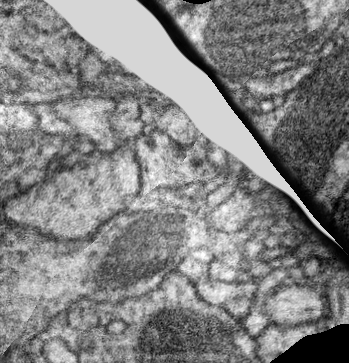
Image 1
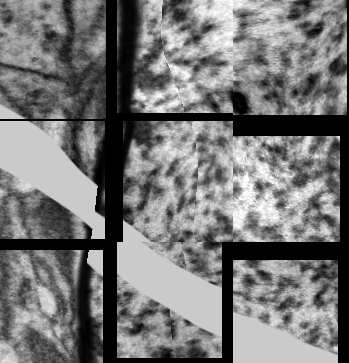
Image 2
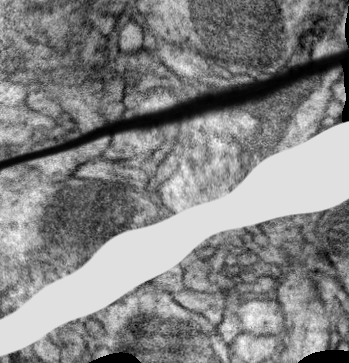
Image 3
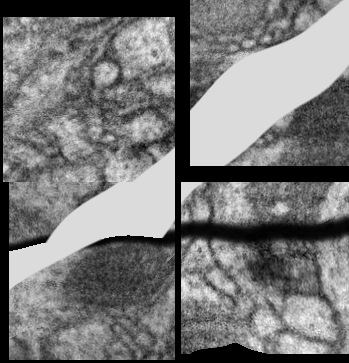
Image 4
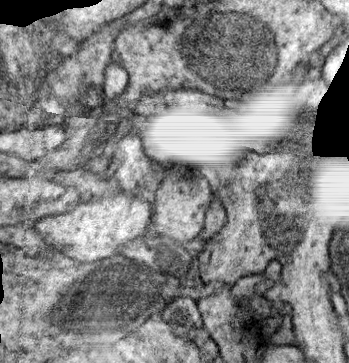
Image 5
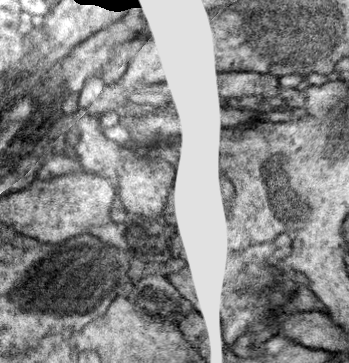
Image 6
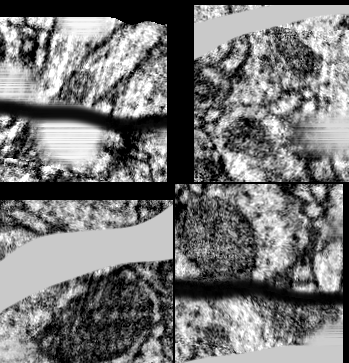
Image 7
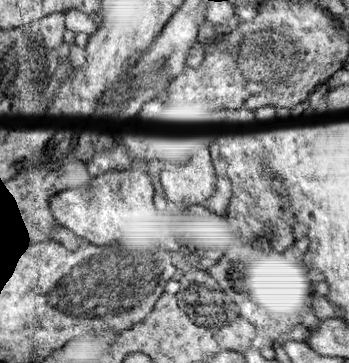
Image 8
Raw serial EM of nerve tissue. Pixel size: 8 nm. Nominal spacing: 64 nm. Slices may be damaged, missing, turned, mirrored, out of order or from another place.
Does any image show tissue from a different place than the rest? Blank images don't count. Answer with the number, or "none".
2

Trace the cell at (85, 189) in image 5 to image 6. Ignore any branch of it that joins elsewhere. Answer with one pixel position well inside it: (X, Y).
(55, 164)

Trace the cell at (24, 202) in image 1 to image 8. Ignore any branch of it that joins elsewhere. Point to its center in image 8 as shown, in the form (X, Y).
(109, 211)

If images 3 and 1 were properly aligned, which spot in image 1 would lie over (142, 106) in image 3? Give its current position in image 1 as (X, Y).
(159, 122)

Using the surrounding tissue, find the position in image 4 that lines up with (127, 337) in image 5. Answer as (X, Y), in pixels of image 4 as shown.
(150, 310)

